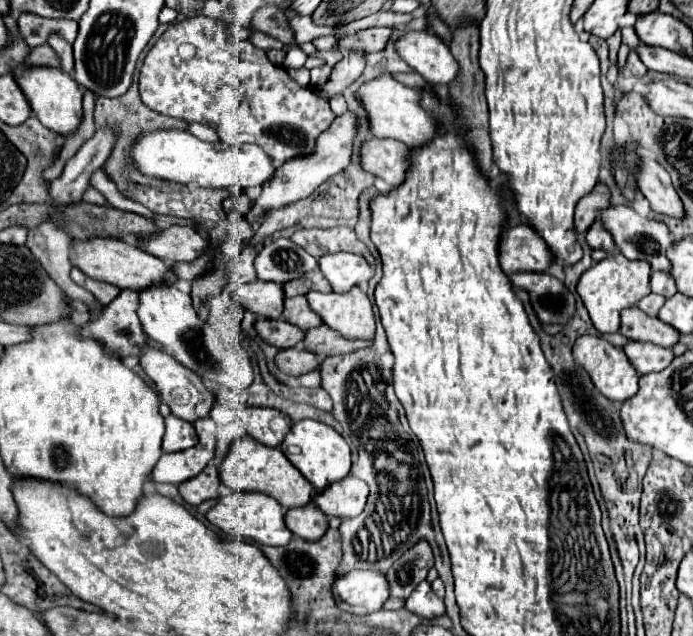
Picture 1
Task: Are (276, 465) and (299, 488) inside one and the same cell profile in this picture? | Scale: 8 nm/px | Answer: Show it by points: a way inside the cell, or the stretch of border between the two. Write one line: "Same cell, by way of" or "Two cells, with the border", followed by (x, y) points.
Same cell, by way of (280, 472), (292, 482)

